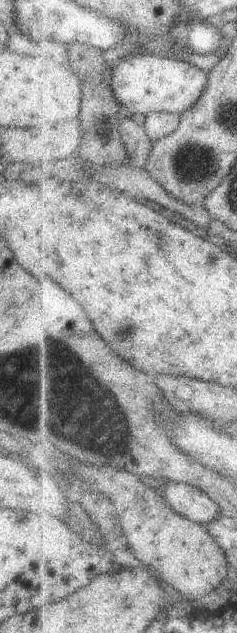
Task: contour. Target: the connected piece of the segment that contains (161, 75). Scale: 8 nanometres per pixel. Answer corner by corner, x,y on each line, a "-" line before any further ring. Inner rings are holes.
130,51
129,56
131,58
125,57
119,66
112,66
112,83
116,97
122,104
123,111
129,115
147,116
152,112
163,111
184,114
202,99
207,90
209,72
193,63
159,55
143,55
134,51
-
115,68
117,74
113,74

